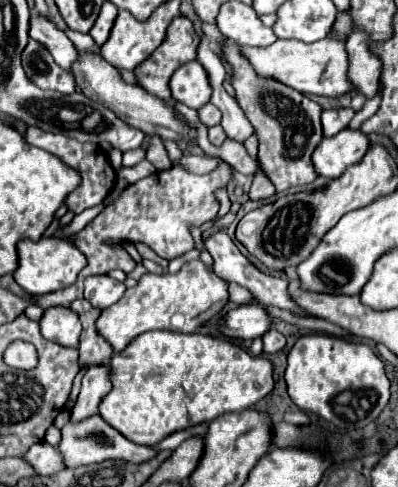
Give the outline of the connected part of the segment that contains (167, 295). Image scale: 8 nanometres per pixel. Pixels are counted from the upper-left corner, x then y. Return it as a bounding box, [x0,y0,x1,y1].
[96,260,228,352]

